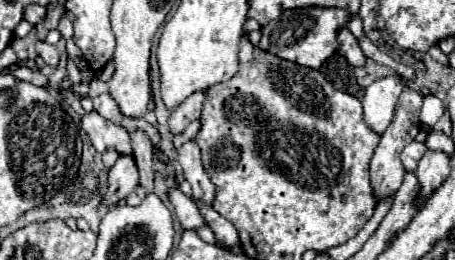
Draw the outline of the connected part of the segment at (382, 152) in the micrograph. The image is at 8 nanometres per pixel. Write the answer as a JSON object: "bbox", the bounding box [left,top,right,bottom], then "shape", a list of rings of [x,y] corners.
{"bbox":[370,87,422,199],"shape":[[[406,87],[400,95],[400,101],[396,105],[396,113],[394,113],[394,119],[392,123],[388,125],[388,129],[382,133],[382,139],[380,139],[380,145],[376,147],[374,151],[374,157],[370,161],[370,179],[372,179],[372,187],[374,187],[374,195],[378,199],[386,197],[386,195],[392,195],[398,191],[402,179],[404,179],[404,167],[400,163],[400,153],[402,149],[414,141],[414,137],[418,135],[420,131],[420,107],[422,107],[422,93],[418,91],[412,91],[410,87]]]}

